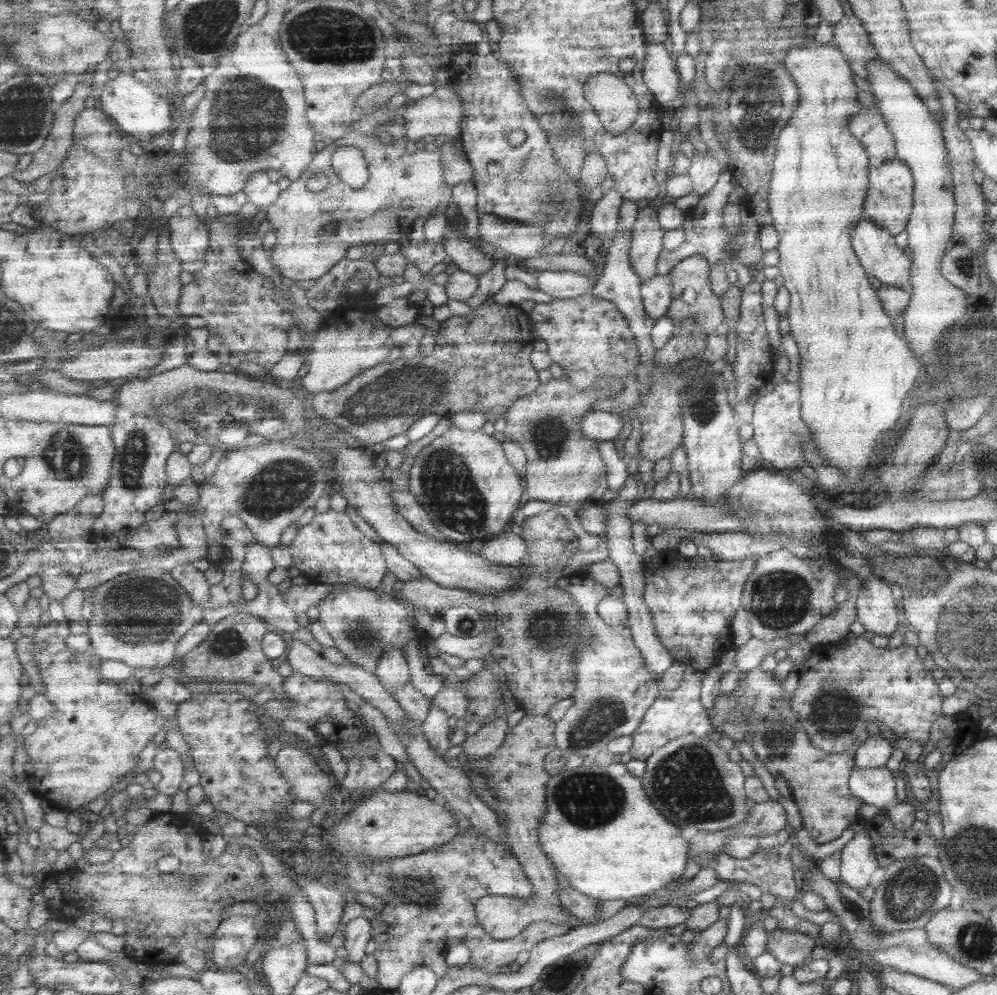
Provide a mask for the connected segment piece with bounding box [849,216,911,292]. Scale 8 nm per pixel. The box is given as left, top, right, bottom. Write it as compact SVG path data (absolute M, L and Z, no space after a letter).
M861 216L861 220L857 220L857 224L853 226L853 232L849 234L849 242L851 242L851 250L857 256L861 268L865 270L867 276L877 278L881 284L893 286L893 288L901 288L905 292L909 292L911 284L909 284L909 272L911 272L911 260L909 256L903 254L901 248L895 246L895 238L891 234L887 234L883 228L875 226L875 222L869 222L865 216Z

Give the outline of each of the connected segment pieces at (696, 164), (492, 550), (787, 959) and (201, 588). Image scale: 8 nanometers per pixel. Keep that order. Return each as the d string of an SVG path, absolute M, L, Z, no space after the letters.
M707 150L705 154L697 154L693 158L691 170L689 170L689 178L693 182L693 192L697 196L707 196L709 192L713 192L721 180L721 174L725 170L721 170L719 162L715 162L713 152Z
M509 530L483 544L479 554L499 566L521 566L527 558L527 540L521 534L513 534Z
M773 930L765 946L765 950L771 956L775 956L781 964L793 964L793 966L805 964L813 948L815 948L815 938L789 930Z
M181 564L171 570L171 574L177 578L177 582L189 592L189 596L203 608L209 608L209 598L211 598L211 584L205 574L203 564Z

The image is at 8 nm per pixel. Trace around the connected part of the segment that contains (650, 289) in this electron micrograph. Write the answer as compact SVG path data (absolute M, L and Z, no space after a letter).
M655 276L653 280L645 282L643 286L643 302L647 316L659 322L661 318L667 318L671 304L673 304L673 280L671 276Z

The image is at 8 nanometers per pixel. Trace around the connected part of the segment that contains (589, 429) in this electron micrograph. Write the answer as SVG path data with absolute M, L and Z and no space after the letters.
M589 412L583 420L583 432L585 436L597 440L597 442L611 442L623 432L623 418L621 414L611 412Z

